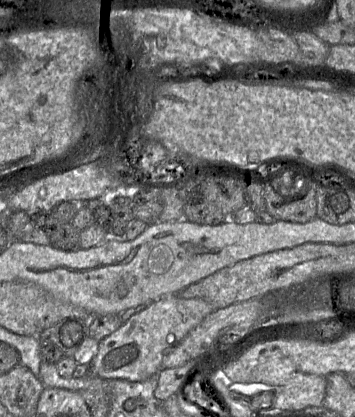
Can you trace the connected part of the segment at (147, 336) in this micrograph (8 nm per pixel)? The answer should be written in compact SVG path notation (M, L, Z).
M165 295L149 303L99 341L98 351L89 364L89 372L103 379L147 380L159 372L163 356L212 311L212 305L201 298Z

